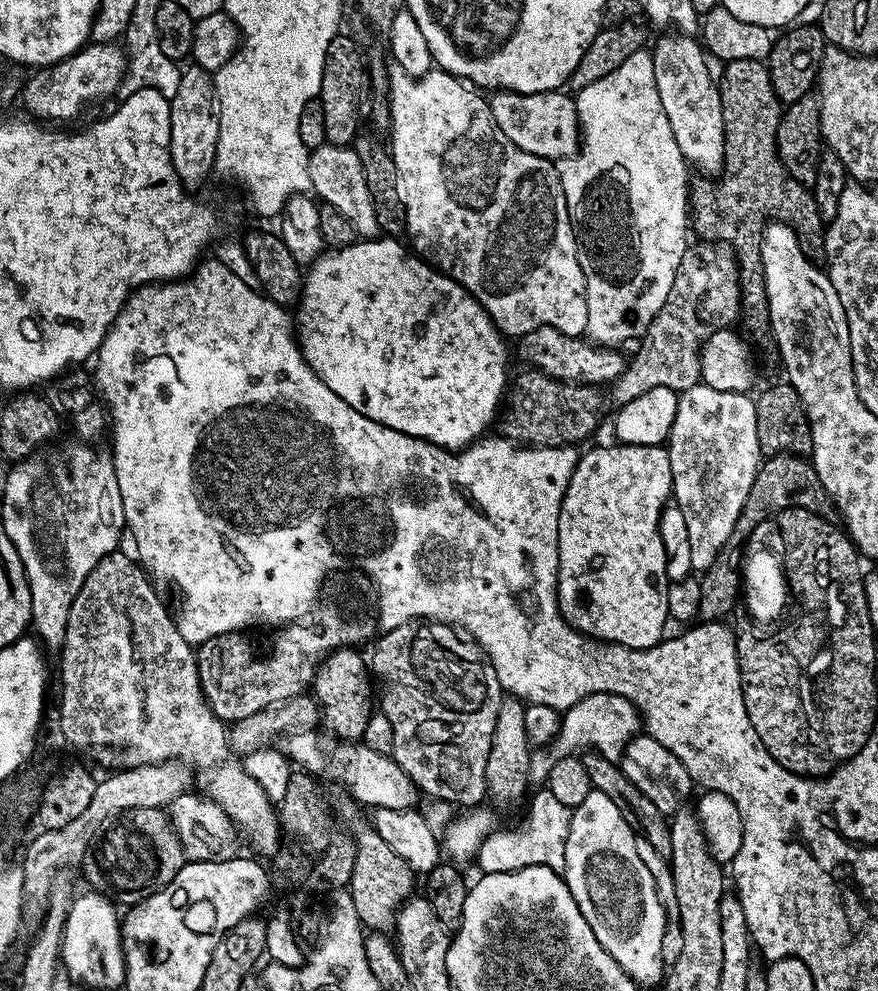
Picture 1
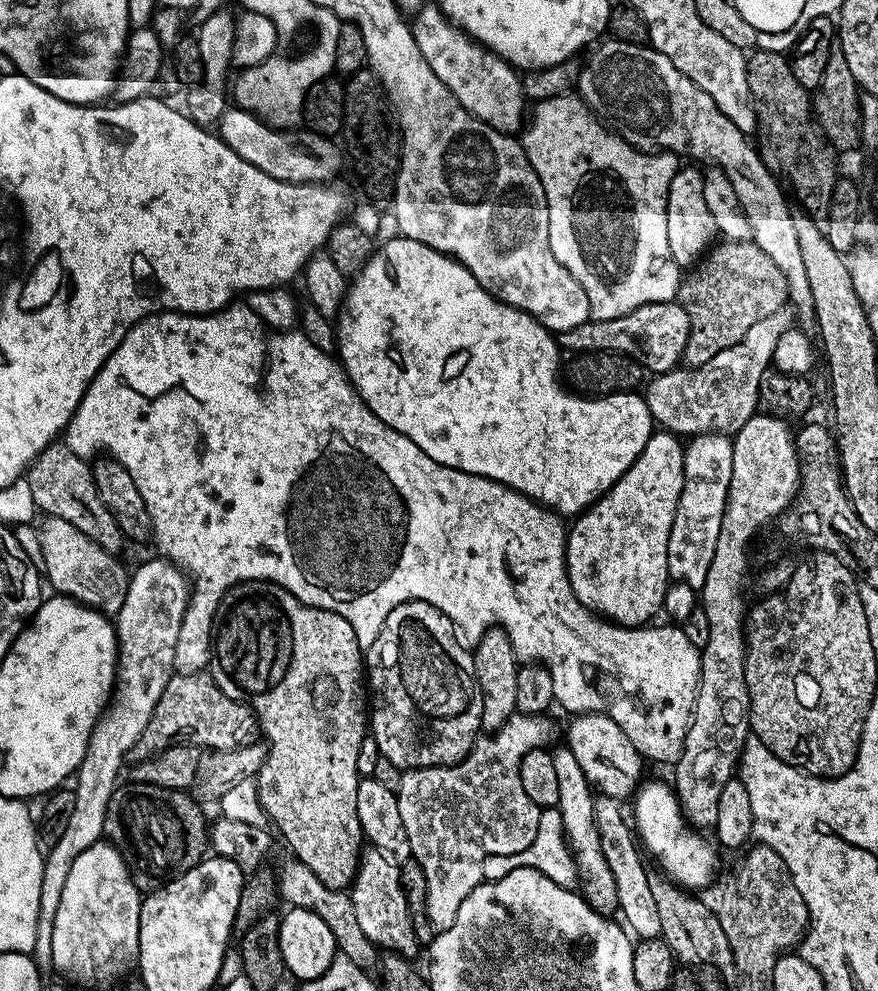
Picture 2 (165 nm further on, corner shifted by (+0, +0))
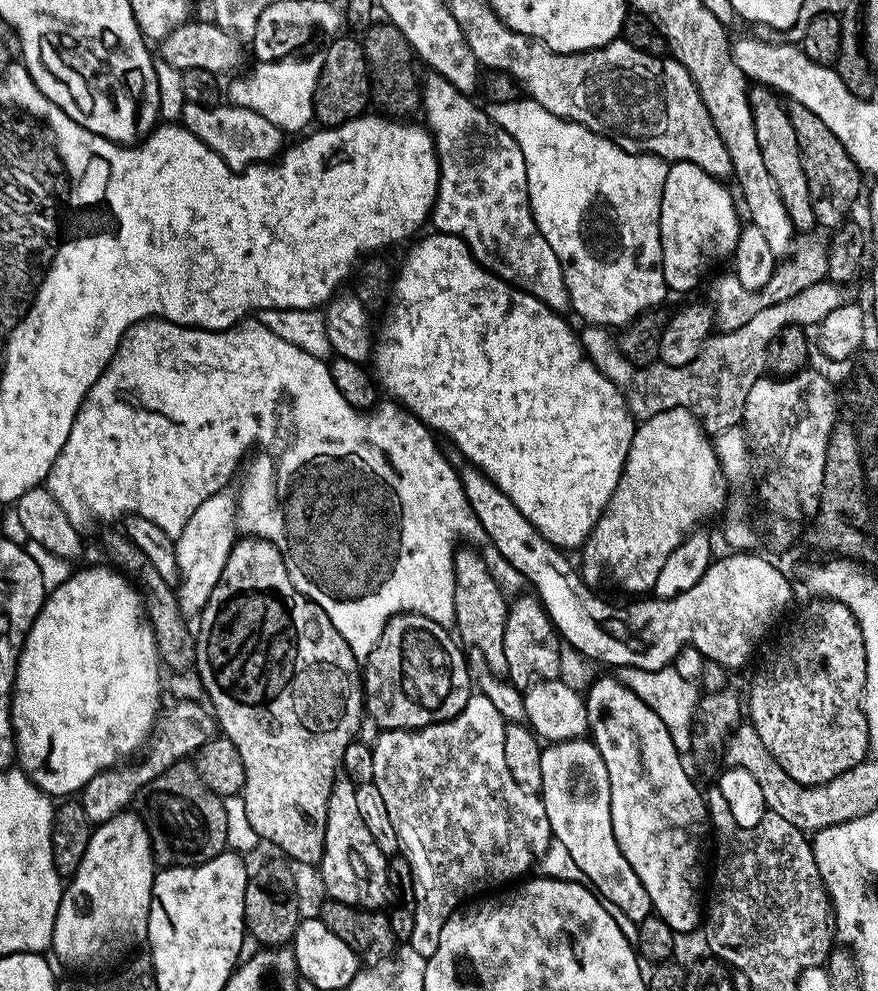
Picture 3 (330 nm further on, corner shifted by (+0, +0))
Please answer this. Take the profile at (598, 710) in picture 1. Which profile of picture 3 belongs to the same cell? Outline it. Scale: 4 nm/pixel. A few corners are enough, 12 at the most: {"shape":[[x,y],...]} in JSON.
{"shape":[[506,722],[372,744],[372,783],[412,867],[407,943],[427,962],[479,888],[554,837],[506,766]]}

